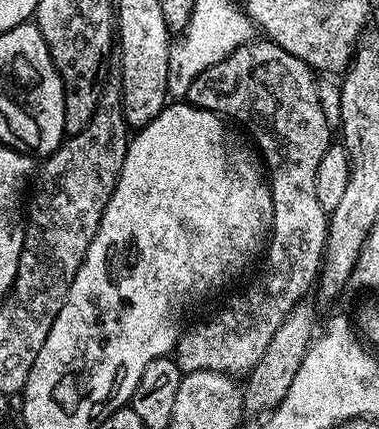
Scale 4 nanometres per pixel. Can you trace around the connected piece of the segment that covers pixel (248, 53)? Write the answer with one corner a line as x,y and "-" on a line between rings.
252,41
241,45
233,53
229,53
229,57
225,57
225,61
217,61
217,65
213,65
209,69
205,69
205,73
201,73
193,81
193,85
189,85
185,99
192,107
203,107
207,111
216,113
225,113
228,120
243,123
242,130
255,138
254,146
257,148
258,154
261,156
262,162
268,168
275,167
275,172
270,172
269,186
271,188
271,197
275,200
275,217
273,220
273,230
269,236
269,246
265,251
265,260
267,259
267,268
263,271
263,280
256,287
251,287
244,293
240,299
235,299
216,319
211,319
208,323
203,323
200,327
195,327
191,332
184,334
177,344
177,362
180,371
186,373
189,371
226,371
228,373
236,373
235,371
250,372
251,368
257,365
257,361
261,361
261,353
265,353
269,341
273,341
273,333
277,333
277,329
281,329
281,321
285,321
285,317
306,295
315,279
321,271
321,262
324,260
324,248
327,245
327,225
329,222
328,212
321,209
321,205
317,202
317,165
321,165
321,157
325,157
325,153
333,146
333,133
329,129
329,125
325,121
325,113
319,104
319,84
317,82
316,72
312,71
305,61
301,61
297,57
293,57
293,53
285,53
285,49
281,49
276,43
270,41

